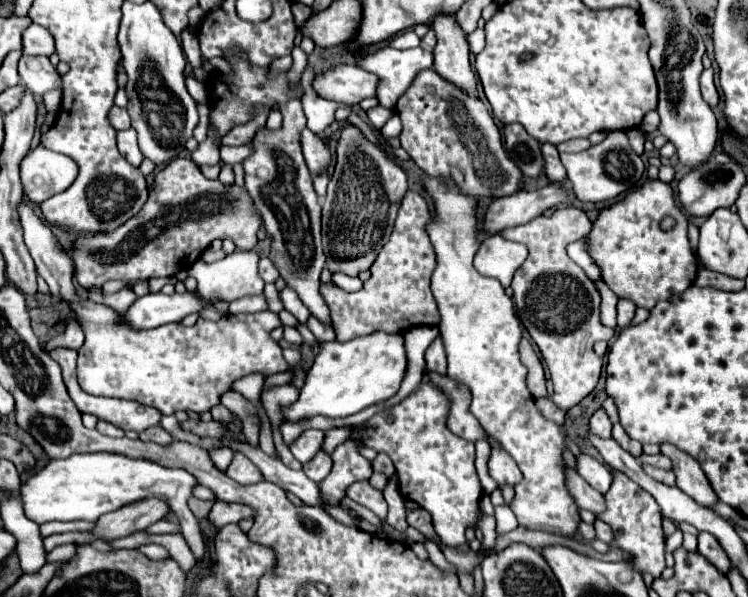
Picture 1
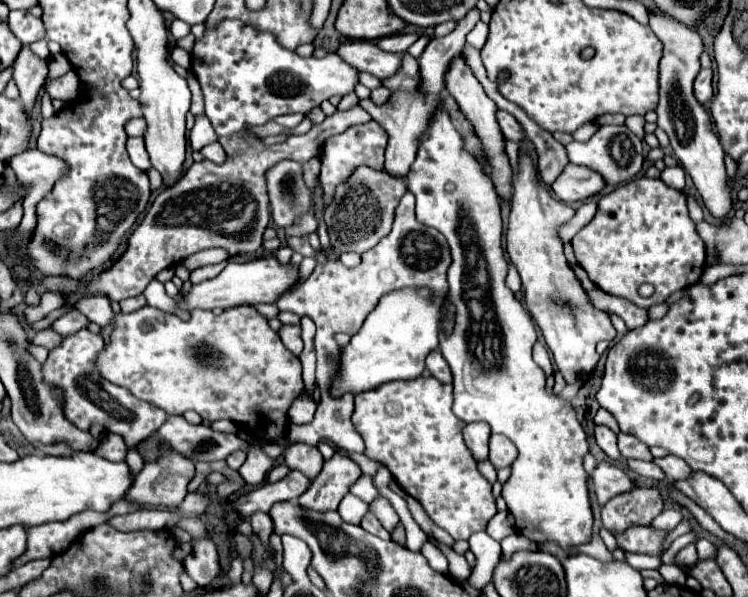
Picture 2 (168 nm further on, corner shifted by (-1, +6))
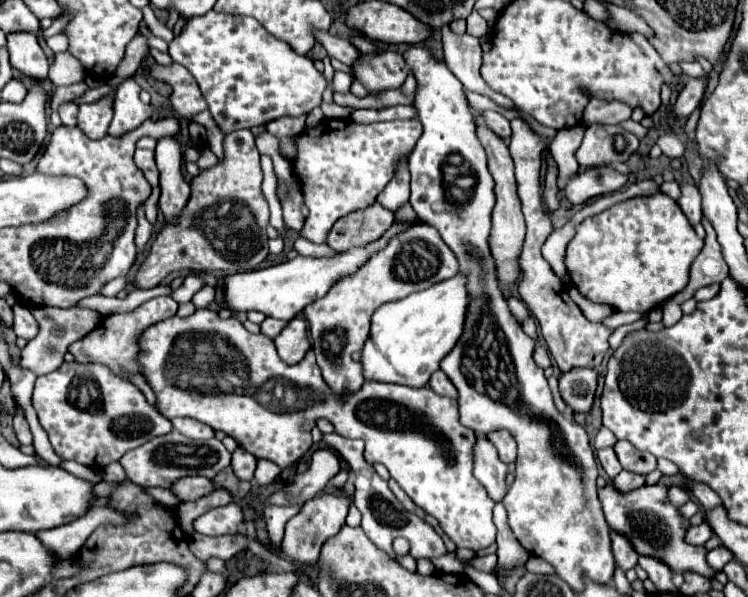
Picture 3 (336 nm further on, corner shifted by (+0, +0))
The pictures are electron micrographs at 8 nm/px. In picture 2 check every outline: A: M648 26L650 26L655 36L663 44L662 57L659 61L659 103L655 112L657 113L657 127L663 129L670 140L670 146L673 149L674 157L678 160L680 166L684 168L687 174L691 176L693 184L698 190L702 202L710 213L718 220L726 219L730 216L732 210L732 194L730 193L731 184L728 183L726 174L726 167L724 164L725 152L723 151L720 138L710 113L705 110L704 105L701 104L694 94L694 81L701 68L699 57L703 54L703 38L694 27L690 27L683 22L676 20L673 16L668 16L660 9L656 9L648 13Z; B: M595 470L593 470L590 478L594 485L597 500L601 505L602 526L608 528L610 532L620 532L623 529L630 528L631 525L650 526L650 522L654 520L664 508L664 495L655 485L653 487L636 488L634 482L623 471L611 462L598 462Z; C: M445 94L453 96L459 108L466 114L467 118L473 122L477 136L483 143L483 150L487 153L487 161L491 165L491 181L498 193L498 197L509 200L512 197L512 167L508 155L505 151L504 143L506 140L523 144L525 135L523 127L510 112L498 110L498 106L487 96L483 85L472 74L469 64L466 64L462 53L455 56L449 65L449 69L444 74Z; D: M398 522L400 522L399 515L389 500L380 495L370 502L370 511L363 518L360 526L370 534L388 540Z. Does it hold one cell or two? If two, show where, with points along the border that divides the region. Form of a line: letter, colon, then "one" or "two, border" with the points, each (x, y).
A: one
B: two, border (634, 489), (615, 494), (601, 505)
C: two, border (498, 110), (495, 113), (495, 118), (504, 141)
D: two, border (369, 511), (379, 522), (390, 533)

